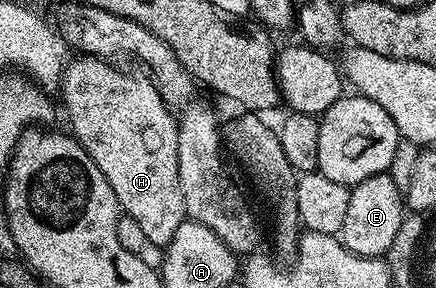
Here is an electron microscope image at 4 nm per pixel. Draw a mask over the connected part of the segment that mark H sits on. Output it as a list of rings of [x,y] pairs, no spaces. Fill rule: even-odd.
[[[79,55],[64,69],[61,78],[63,105],[67,108],[67,117],[71,120],[70,132],[76,141],[85,147],[85,151],[101,167],[101,175],[113,187],[113,195],[119,201],[119,208],[126,216],[137,219],[145,231],[148,246],[165,247],[173,239],[177,227],[185,219],[183,196],[179,182],[179,164],[177,163],[177,135],[179,127],[176,114],[161,99],[150,80],[130,77],[122,73],[119,67],[90,55]]]

